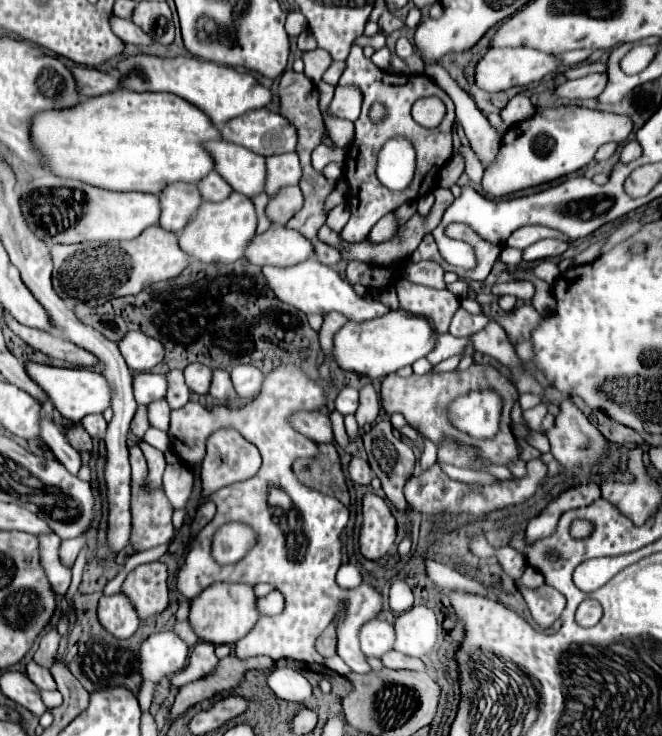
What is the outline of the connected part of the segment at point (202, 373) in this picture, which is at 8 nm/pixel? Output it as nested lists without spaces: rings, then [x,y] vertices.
[[[192,363],[184,369],[184,377],[186,377],[190,391],[194,391],[198,395],[208,395],[210,383],[212,383],[212,369],[210,367],[200,365],[200,363]]]

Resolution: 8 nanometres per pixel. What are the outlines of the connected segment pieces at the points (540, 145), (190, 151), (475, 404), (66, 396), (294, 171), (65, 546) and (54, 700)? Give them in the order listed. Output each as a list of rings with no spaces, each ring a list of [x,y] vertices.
[[[582,107],[546,109],[506,131],[498,157],[484,171],[482,187],[490,197],[502,197],[534,185],[542,185],[582,169],[594,157],[594,151],[608,143],[622,143],[632,131],[632,121],[624,115],[600,113]]]
[[[112,91],[110,95],[98,95],[82,101],[70,111],[44,111],[34,117],[32,129],[38,149],[46,155],[48,169],[56,175],[78,179],[110,191],[142,191],[160,195],[164,187],[184,181],[198,183],[210,171],[214,171],[214,157],[206,151],[204,143],[224,141],[222,133],[210,117],[196,105],[172,93],[136,93],[136,91]]]
[[[494,389],[470,391],[458,395],[448,405],[450,423],[476,439],[492,439],[498,433],[502,415],[502,397]]]
[[[26,363],[26,369],[30,371],[30,377],[48,393],[58,413],[68,421],[78,423],[84,415],[102,413],[104,409],[110,407],[112,391],[110,391],[106,377],[100,371],[78,369],[78,367],[64,369],[64,367],[50,367],[50,365],[40,365],[40,363]]]
[[[284,153],[284,155],[272,155],[266,157],[268,177],[266,177],[266,193],[270,199],[288,185],[298,185],[302,179],[302,169],[296,153]]]
[[[84,535],[84,537],[76,537],[76,539],[70,539],[70,541],[62,541],[62,547],[60,547],[60,559],[64,565],[72,567],[78,553],[90,545],[90,539]]]
[[[42,691],[42,701],[48,709],[54,709],[54,707],[60,707],[62,705],[62,695],[60,691]]]

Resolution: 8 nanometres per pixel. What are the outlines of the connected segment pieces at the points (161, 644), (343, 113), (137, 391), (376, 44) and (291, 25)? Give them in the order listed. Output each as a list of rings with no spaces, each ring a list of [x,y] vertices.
[[[160,631],[150,635],[142,643],[140,651],[140,673],[142,673],[142,691],[138,695],[142,711],[150,711],[154,685],[162,677],[170,677],[182,671],[188,663],[190,647],[174,633],[174,631]]]
[[[336,85],[334,99],[330,103],[330,113],[336,117],[344,117],[350,121],[356,121],[360,115],[362,105],[362,93],[354,85]]]
[[[142,373],[134,377],[134,397],[138,405],[150,405],[152,401],[164,399],[168,391],[166,375]]]
[[[378,32],[371,37],[362,35],[362,37],[356,39],[356,43],[360,43],[362,47],[364,47],[364,45],[370,45],[375,50],[378,50],[386,44],[386,36],[382,32]]]
[[[290,11],[286,19],[286,31],[288,35],[300,35],[306,29],[306,17],[300,11]]]

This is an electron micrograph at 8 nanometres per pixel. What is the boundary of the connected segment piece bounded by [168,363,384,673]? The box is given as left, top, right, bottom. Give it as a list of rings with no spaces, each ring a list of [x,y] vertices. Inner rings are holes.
[[[282,363],[276,369],[272,369],[266,375],[266,383],[262,389],[262,395],[240,409],[230,407],[214,407],[208,409],[201,403],[188,401],[182,409],[172,411],[170,419],[170,441],[176,455],[188,465],[196,467],[206,451],[206,439],[220,427],[234,427],[240,431],[242,437],[246,437],[250,443],[254,443],[262,455],[262,467],[260,471],[242,483],[224,487],[222,491],[216,491],[210,501],[216,503],[218,513],[216,517],[196,535],[194,547],[190,547],[186,565],[178,575],[178,589],[188,597],[198,597],[208,585],[216,581],[230,581],[230,583],[270,583],[278,591],[282,591],[286,599],[286,607],[282,615],[278,617],[262,617],[258,621],[258,627],[250,631],[244,639],[236,643],[236,655],[240,659],[248,659],[254,655],[268,655],[274,661],[288,657],[288,659],[310,659],[316,649],[316,639],[320,633],[332,623],[332,619],[338,613],[338,607],[342,601],[348,601],[348,617],[338,627],[338,651],[346,649],[358,649],[358,673],[370,673],[372,667],[366,661],[366,655],[360,649],[360,637],[358,631],[364,623],[376,619],[382,613],[384,597],[382,593],[372,585],[364,583],[356,589],[344,589],[336,583],[336,573],[342,565],[342,541],[340,535],[344,527],[348,525],[350,511],[330,495],[320,493],[318,489],[306,487],[292,469],[292,463],[302,457],[316,459],[318,445],[308,439],[306,435],[300,435],[292,423],[290,415],[300,411],[320,411],[326,407],[328,395],[322,385],[314,383],[308,373],[294,363]],[[278,487],[284,489],[292,499],[292,509],[284,511],[284,521],[280,517],[276,519],[274,509],[268,505],[270,489]],[[230,521],[246,523],[254,529],[258,535],[256,545],[250,549],[250,553],[234,563],[234,565],[220,565],[212,557],[212,537],[214,533]]]

